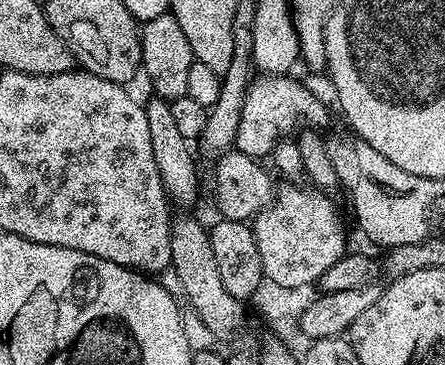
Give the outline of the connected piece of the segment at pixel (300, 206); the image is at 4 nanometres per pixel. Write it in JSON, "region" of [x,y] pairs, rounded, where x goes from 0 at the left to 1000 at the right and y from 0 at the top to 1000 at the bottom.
{"region":[[[636,507],[609,564],[569,603],[596,764],[631,784],[715,778],[717,762],[782,685],[780,633],[742,532],[697,507]]]}

